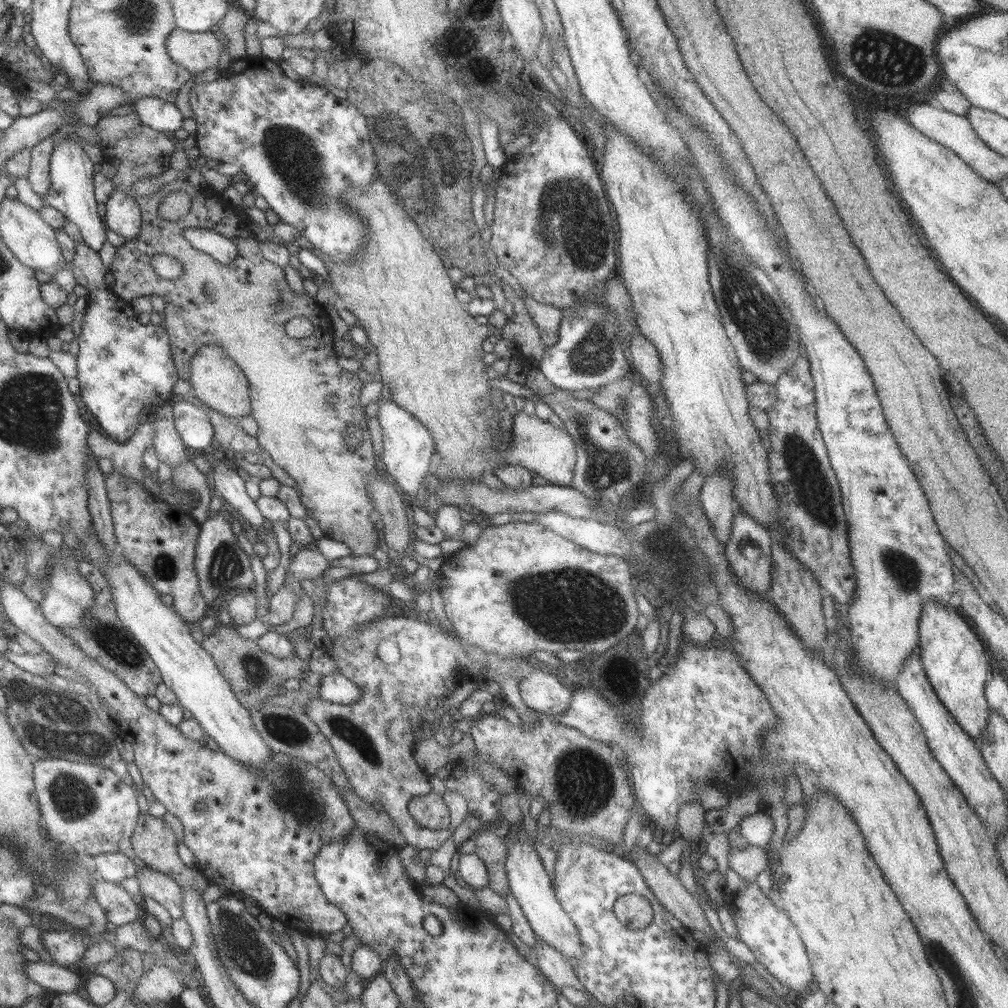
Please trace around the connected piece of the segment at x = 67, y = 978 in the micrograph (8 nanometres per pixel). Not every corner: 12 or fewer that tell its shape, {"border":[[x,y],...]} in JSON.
{"border":[[28,962],[28,979],[50,991],[75,993],[82,982],[68,967]]}

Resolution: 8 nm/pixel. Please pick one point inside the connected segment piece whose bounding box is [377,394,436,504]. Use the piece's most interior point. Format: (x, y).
(408, 445)

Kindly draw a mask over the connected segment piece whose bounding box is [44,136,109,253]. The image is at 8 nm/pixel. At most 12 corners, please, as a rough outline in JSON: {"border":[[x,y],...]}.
{"border":[[80,136],[52,149],[46,205],[77,224],[97,253],[98,215],[95,163]]}

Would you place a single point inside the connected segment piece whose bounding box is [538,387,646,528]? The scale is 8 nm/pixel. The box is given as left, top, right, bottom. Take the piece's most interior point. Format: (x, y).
(609, 463)

